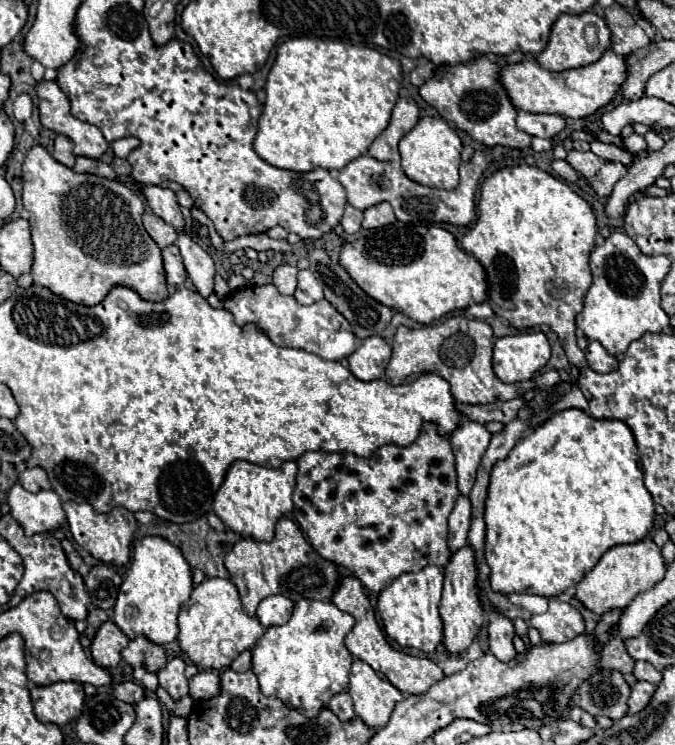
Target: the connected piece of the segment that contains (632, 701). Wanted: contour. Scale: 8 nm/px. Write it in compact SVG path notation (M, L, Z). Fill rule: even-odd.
M637 682L633 688L631 688L631 696L629 696L629 714L637 714L641 712L649 700L653 698L655 694L655 684L651 682Z

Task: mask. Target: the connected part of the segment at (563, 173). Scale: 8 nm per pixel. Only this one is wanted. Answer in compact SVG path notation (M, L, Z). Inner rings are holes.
M553 160L553 170L561 176L561 178L565 178L567 182L577 182L577 178L579 178L579 174L577 174L577 170L567 162L567 160Z

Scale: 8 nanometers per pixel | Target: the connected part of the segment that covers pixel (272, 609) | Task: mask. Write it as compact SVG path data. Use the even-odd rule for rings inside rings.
M281 594L277 596L269 596L265 598L259 606L257 606L257 620L261 622L261 626L269 628L269 626L281 626L291 618L293 612L293 602Z

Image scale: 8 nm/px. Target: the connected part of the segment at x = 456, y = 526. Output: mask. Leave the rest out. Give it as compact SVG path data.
M459 496L451 516L449 516L449 550L457 552L467 544L467 532L471 526L471 504L465 496Z

